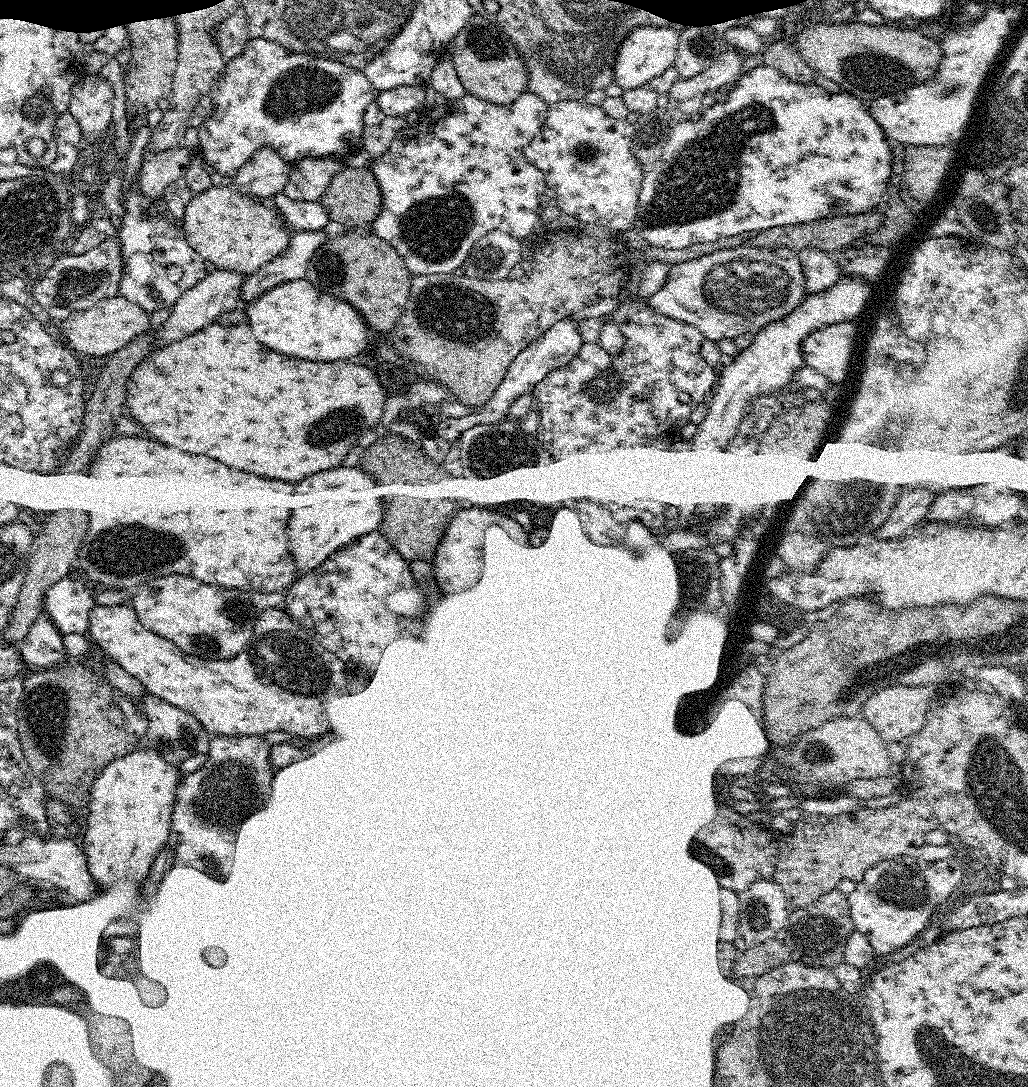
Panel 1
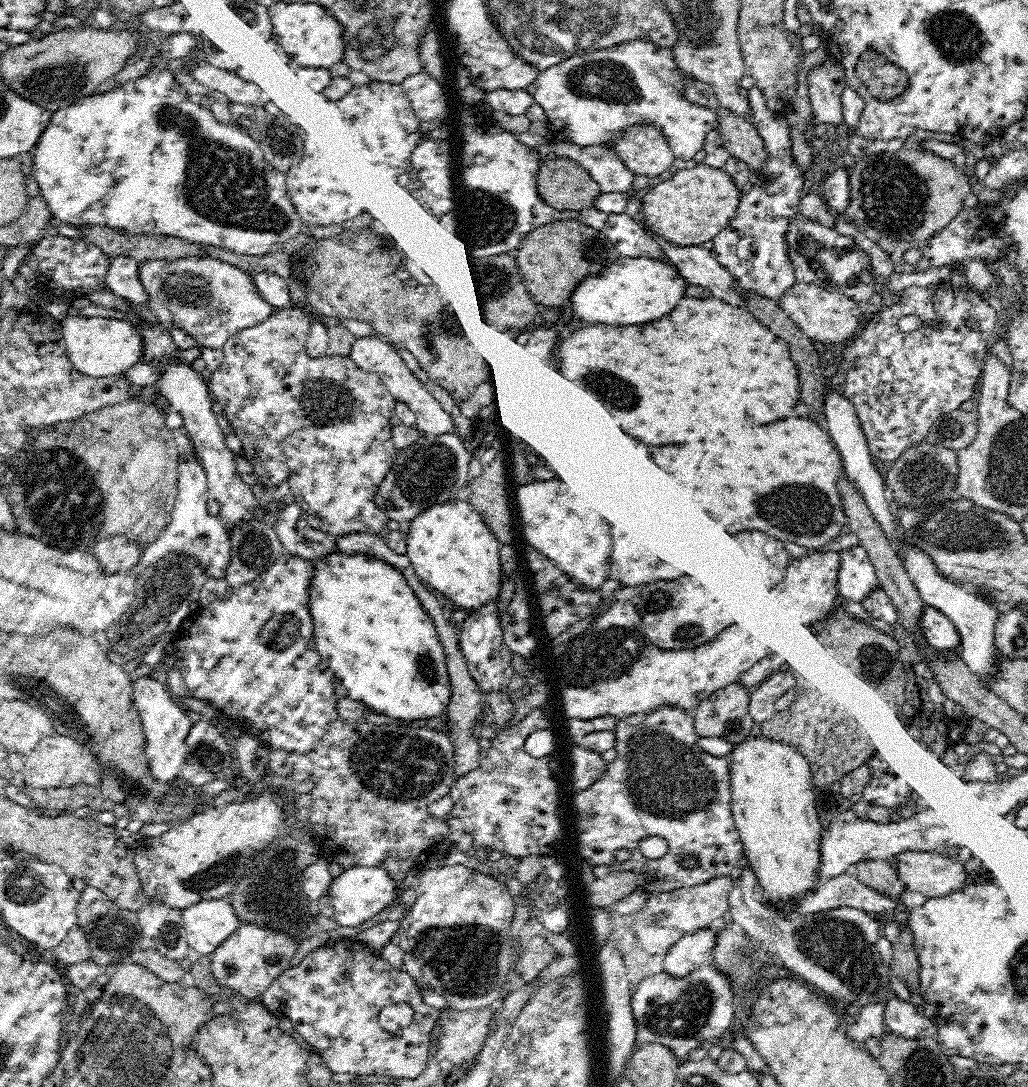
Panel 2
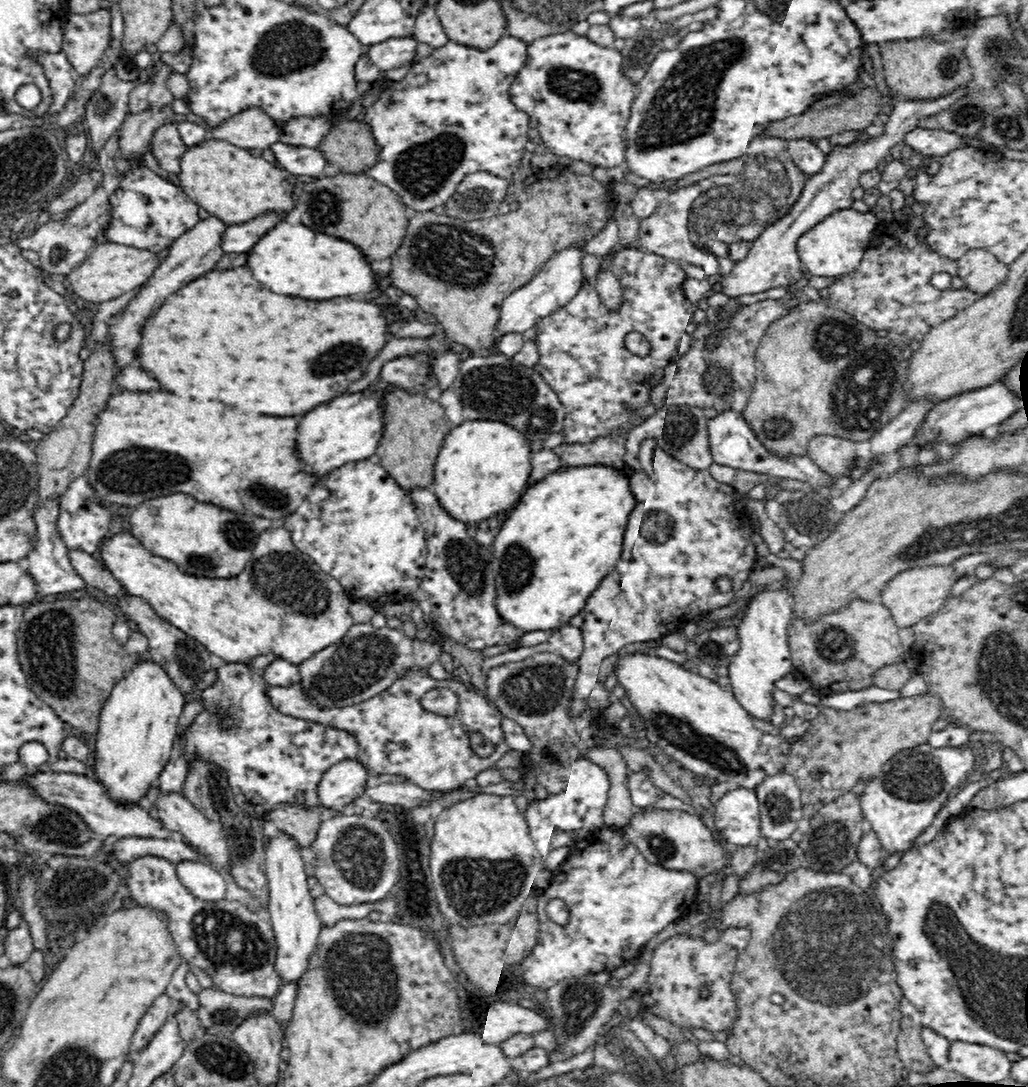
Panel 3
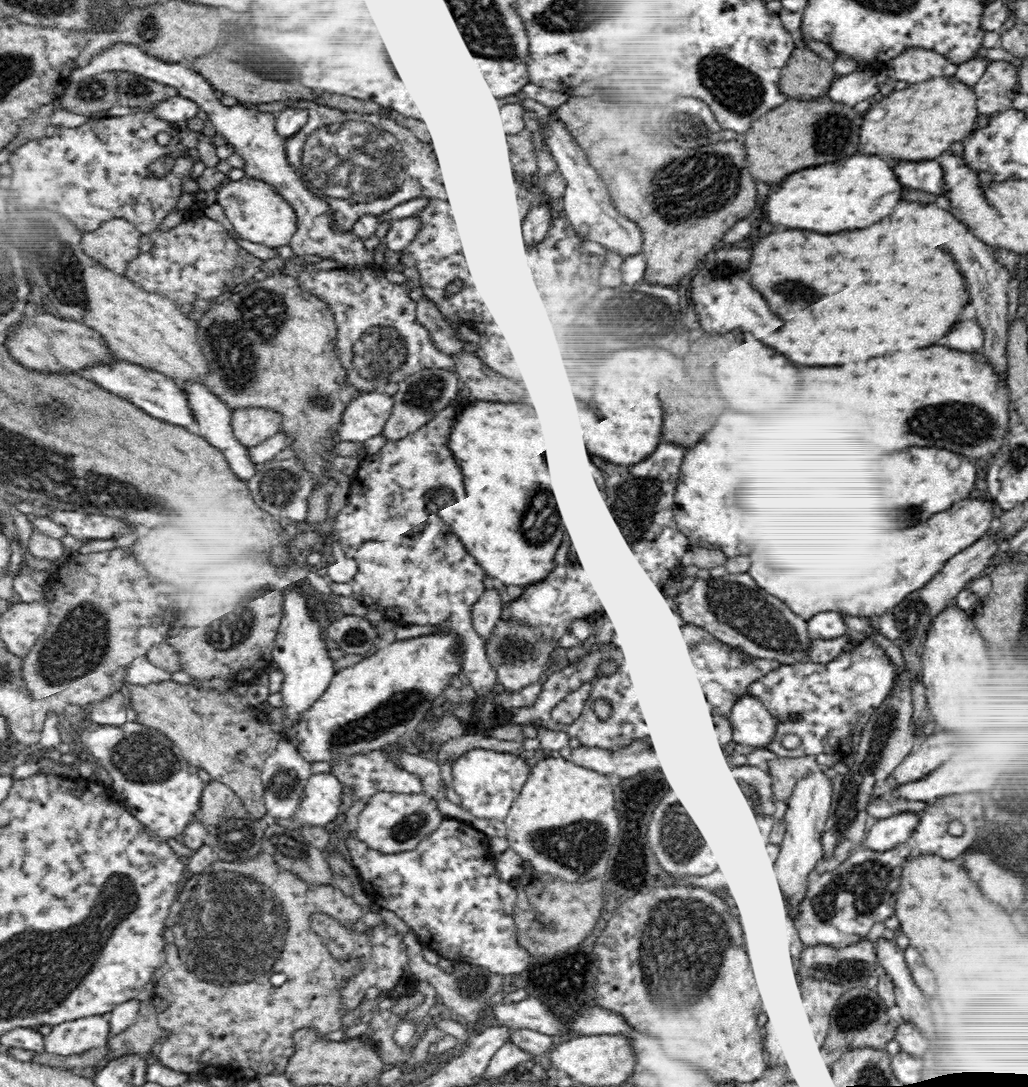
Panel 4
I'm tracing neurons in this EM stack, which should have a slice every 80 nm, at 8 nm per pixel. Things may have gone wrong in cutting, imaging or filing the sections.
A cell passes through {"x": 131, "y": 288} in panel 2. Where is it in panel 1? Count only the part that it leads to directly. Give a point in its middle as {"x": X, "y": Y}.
{"x": 822, "y": 270}

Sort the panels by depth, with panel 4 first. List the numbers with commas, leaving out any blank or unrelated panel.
4, 3, 1, 2

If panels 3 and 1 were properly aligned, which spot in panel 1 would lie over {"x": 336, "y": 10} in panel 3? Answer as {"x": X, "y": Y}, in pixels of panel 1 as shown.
{"x": 350, "y": 55}

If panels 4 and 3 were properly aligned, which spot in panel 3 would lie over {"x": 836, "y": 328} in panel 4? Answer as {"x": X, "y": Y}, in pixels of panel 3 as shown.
{"x": 275, "y": 379}

